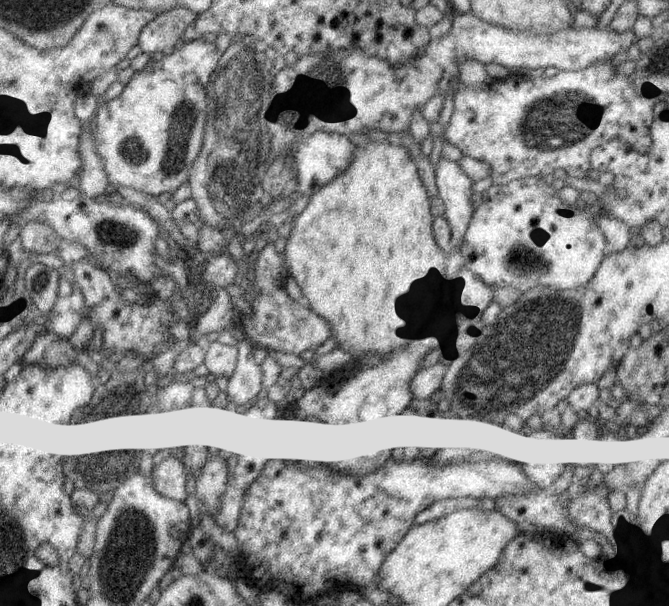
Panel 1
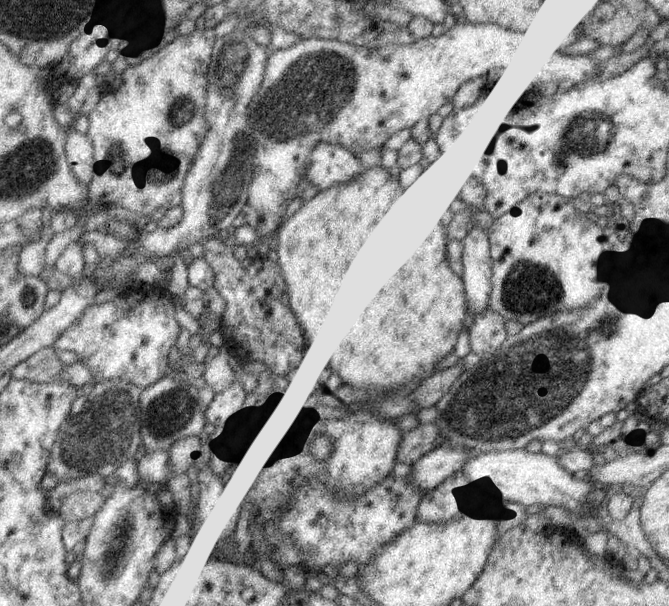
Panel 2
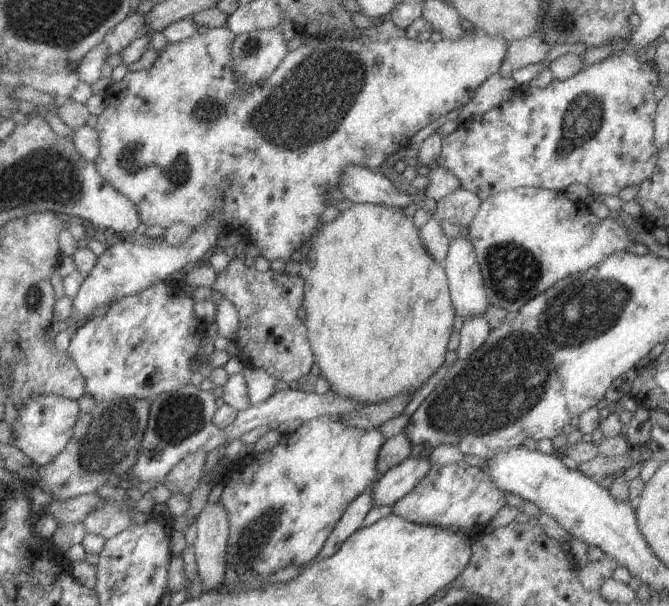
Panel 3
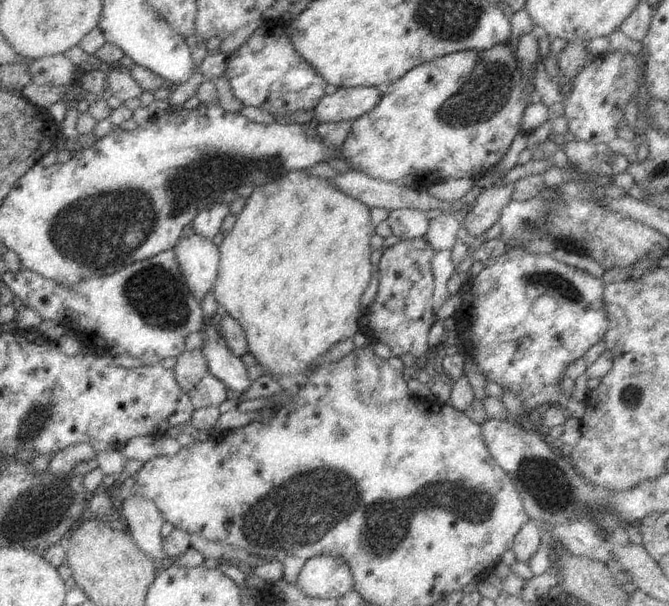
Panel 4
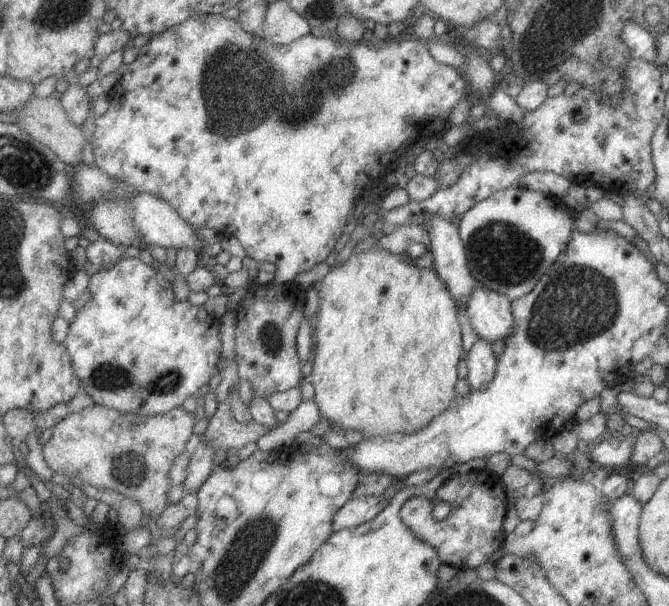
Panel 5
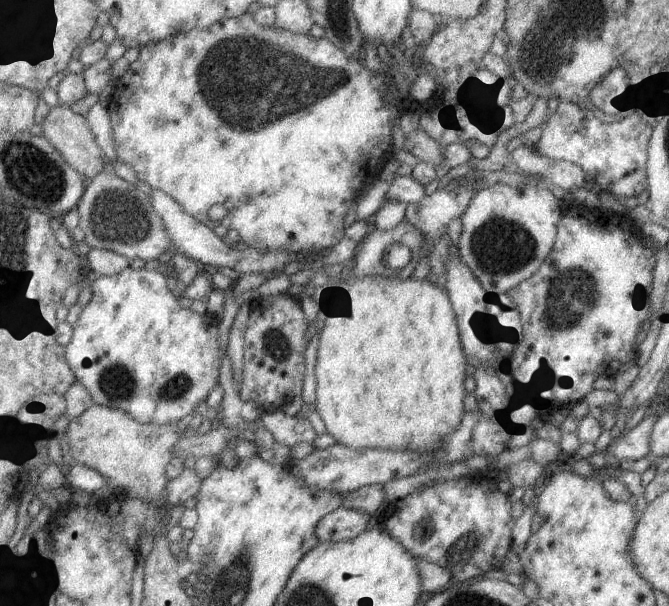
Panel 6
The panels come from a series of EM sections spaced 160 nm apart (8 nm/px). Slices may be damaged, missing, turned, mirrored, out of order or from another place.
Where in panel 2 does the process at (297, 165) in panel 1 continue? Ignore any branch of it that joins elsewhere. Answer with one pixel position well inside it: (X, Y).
(330, 166)

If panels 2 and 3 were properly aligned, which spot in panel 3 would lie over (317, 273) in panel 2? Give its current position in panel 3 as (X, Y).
(330, 282)

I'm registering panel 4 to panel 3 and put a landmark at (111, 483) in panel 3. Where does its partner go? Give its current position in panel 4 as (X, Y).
(599, 192)

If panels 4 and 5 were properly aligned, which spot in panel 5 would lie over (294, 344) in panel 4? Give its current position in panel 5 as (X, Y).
(362, 253)

